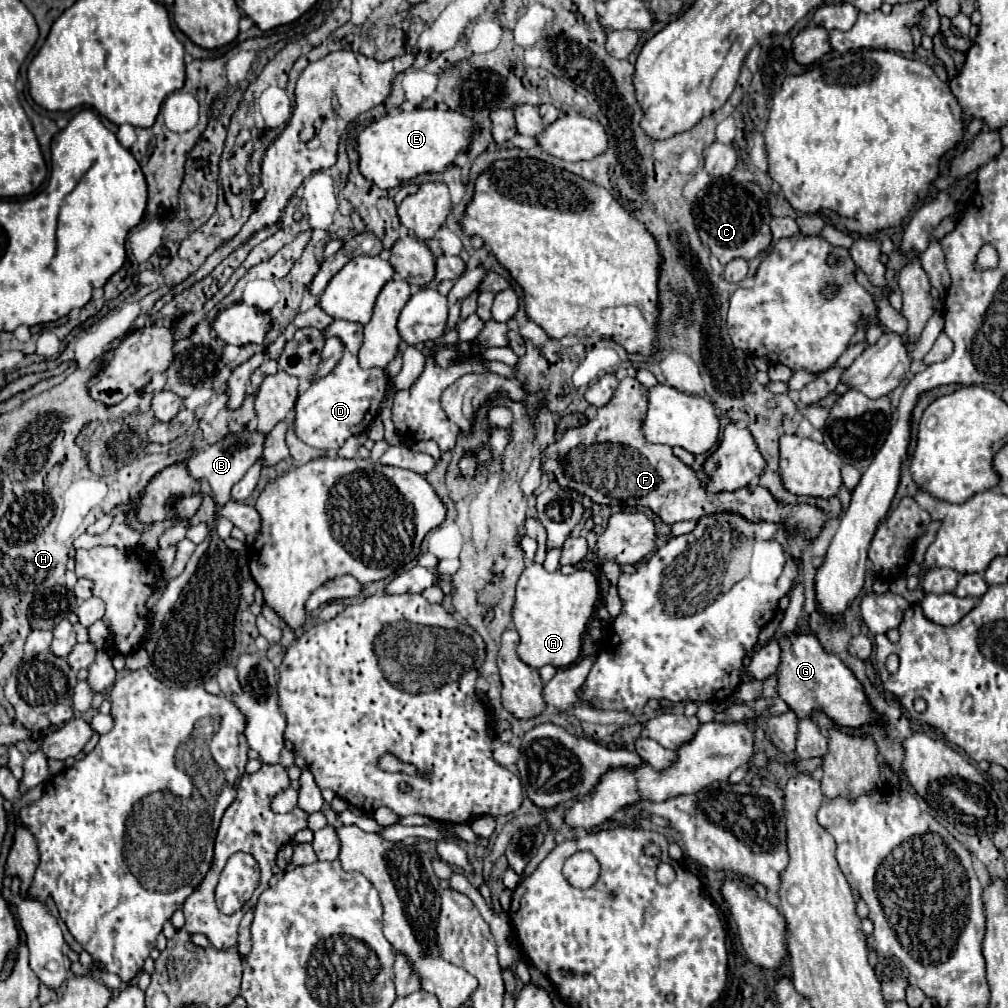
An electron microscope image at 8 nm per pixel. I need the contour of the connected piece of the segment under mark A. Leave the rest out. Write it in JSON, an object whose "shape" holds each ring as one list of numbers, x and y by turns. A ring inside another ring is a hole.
{"shape":[[528,565,516,585,516,603,512,609,512,621,520,633,518,657,540,669,544,665,566,667,572,665,580,655,582,633,588,619,594,615,598,603,598,581,590,571,576,571,564,575,560,571,548,573,542,565]]}

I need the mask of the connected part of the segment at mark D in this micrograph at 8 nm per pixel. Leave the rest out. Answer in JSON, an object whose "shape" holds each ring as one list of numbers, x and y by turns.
{"shape":[[332,321,324,329,324,337,338,337,344,343,344,355,340,363,322,379,312,383,296,401,296,435,316,449,340,449,352,435,364,433,378,415,378,407,388,389,388,377,384,369,362,369,358,365,358,349,362,343,362,325,352,321]]}

